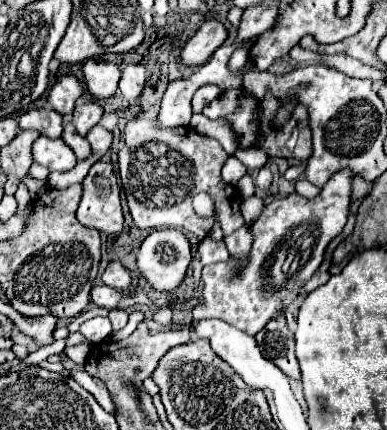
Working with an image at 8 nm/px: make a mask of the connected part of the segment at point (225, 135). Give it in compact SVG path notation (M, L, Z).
M199 113L192 116L190 127L202 135L218 140L229 155L233 155L237 150L236 134L226 120L211 120Z

